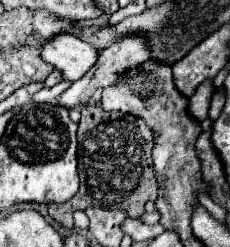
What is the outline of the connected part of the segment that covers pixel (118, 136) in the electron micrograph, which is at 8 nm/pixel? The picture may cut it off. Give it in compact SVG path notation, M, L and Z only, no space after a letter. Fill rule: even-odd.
M85 105L77 137L81 187L67 203L49 205L49 215L69 229L73 227L71 213L87 207L123 207L129 211L129 217L141 217L145 203L157 199L157 179L151 167L155 133L145 119L121 111L103 111L99 105Z

